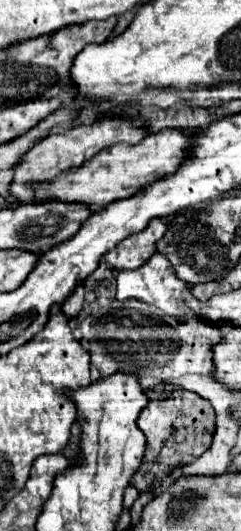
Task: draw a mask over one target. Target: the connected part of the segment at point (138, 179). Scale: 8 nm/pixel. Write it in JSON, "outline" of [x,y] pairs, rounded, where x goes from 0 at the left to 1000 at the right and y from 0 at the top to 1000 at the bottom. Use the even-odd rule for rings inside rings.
{"outline":[[[672,245],[656,252],[614,252],[573,271],[523,271],[523,267],[473,271],[407,286],[373,301],[357,301],[340,313],[290,316],[191,347],[166,350],[149,347],[141,380],[241,377],[241,380],[307,380],[382,392],[423,392],[473,377],[556,369],[606,347],[730,324],[755,301],[772,298],[780,282],[788,282],[788,256],[747,245]]]}

